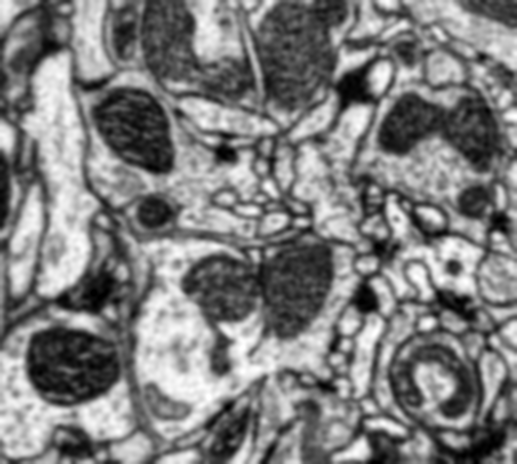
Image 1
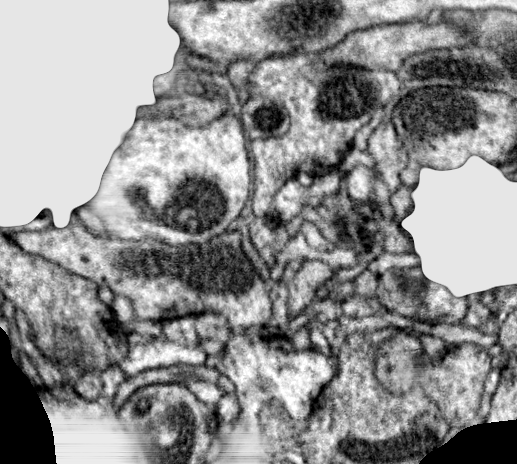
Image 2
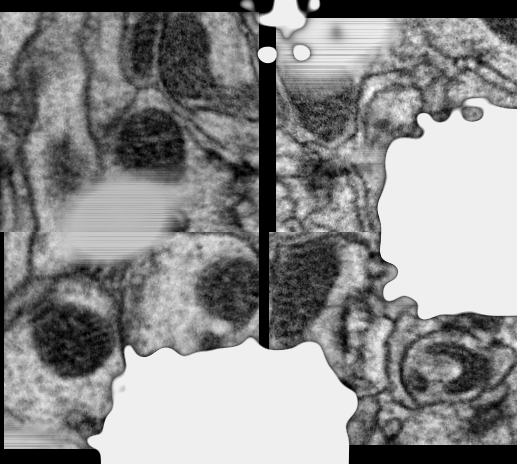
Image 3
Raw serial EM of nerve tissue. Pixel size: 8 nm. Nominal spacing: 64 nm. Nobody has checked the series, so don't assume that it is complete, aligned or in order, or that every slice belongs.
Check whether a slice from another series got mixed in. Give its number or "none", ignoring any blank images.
none

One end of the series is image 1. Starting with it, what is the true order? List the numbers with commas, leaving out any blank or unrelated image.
1, 3, 2

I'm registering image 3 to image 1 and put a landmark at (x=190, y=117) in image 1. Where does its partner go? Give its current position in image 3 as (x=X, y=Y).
(x=207, y=133)

